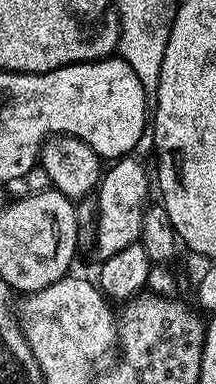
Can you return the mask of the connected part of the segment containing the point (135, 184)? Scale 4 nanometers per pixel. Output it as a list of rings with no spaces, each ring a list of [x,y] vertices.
[[[125,156],[113,161],[112,166],[103,171],[98,197],[100,200],[100,215],[98,216],[97,238],[94,252],[97,259],[103,260],[114,256],[114,252],[122,252],[122,248],[137,245],[140,240],[140,229],[144,223],[144,208],[149,205],[148,174],[136,156]]]

